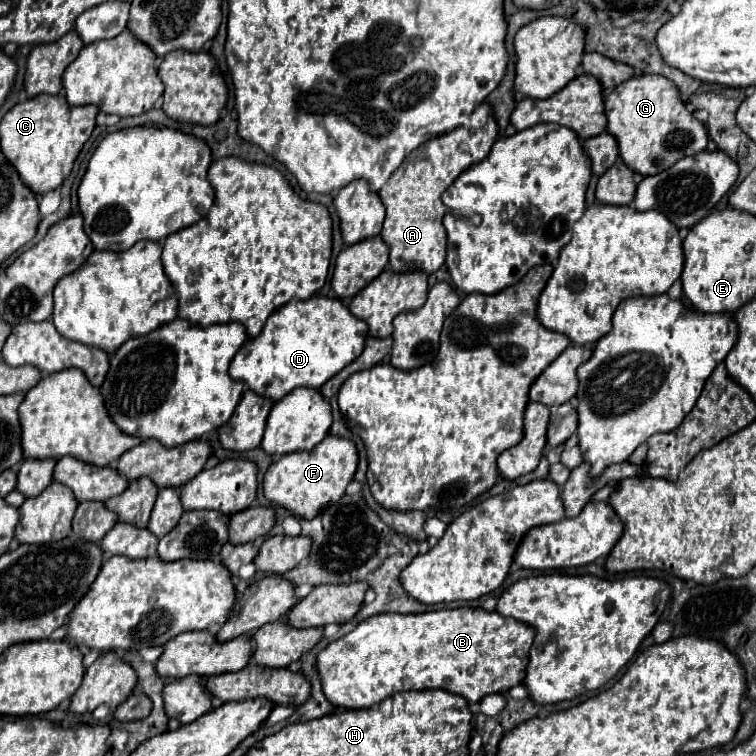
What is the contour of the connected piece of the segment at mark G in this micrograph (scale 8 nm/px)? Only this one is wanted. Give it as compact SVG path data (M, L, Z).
M638 75L604 97L608 125L606 131L616 137L622 161L640 175L656 175L676 161L700 153L708 145L704 123L692 117L678 97L678 89L660 75Z

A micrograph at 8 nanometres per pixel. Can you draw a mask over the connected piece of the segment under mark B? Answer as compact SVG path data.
M460 607L440 609L418 615L382 613L364 619L354 631L332 641L316 657L316 671L320 675L326 699L340 709L364 709L380 703L396 691L410 689L446 689L464 697L468 703L478 703L492 693L504 693L522 683L528 663L528 651L534 639L534 629L498 615L496 611Z

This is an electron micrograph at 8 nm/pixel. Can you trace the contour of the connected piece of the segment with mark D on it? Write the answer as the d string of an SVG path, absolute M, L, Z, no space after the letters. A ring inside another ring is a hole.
M314 295L304 301L290 301L270 315L258 337L240 347L230 363L230 377L272 401L280 401L296 387L320 389L362 353L366 335L368 325L356 319L336 297Z

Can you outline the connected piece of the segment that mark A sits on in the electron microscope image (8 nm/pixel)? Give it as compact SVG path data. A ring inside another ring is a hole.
M482 103L470 115L466 125L460 125L456 131L446 135L438 135L426 141L422 147L414 149L408 159L394 171L388 179L386 187L378 191L384 207L386 221L380 237L390 249L390 269L394 273L412 273L420 271L432 275L440 269L446 259L446 229L442 225L442 217L446 207L440 201L440 195L454 183L454 179L466 171L470 165L482 161L492 143L496 141L498 125L490 113L488 103Z

